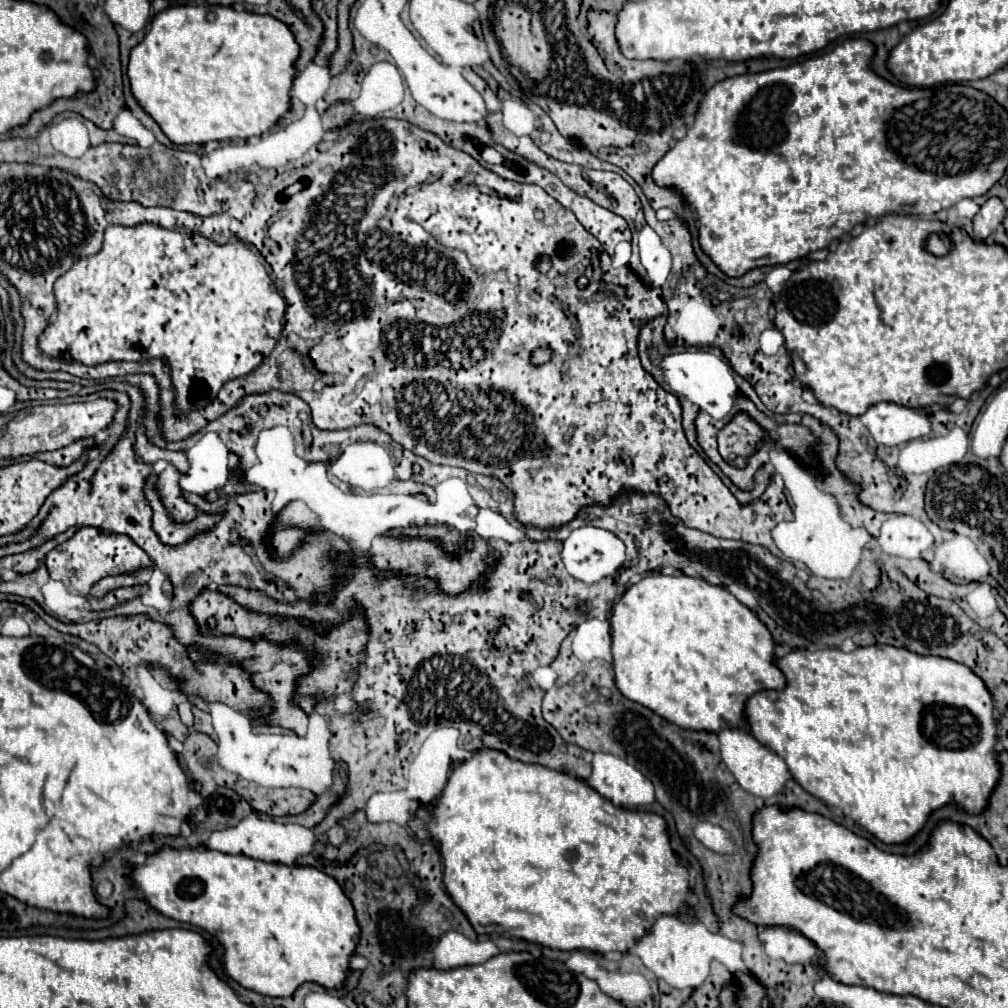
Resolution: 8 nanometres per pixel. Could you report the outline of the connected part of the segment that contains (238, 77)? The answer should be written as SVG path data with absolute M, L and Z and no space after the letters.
M186 4L164 9L154 17L154 21L150 25L150 31L146 33L144 41L140 45L136 45L130 53L128 77L130 77L134 97L144 107L144 111L154 117L154 121L162 127L162 131L170 137L172 143L176 143L176 145L192 145L192 143L204 145L208 141L258 137L258 135L266 133L270 127L274 127L278 123L278 119L284 117L286 111L290 109L290 87L292 87L292 79L296 75L298 57L300 57L300 45L296 43L294 33L290 31L290 27L286 23L274 19L272 15L256 15L256 13L248 13L248 11L234 11L234 9L222 5L203 4L199 6Z

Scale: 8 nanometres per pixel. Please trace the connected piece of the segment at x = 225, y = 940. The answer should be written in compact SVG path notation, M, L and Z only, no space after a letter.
M164 847L150 855L144 865L134 865L132 879L156 911L216 935L224 945L224 971L242 987L268 997L290 997L304 983L318 983L326 989L344 987L350 957L360 941L360 925L350 899L330 875L314 867L264 863L246 855L226 855L212 849L176 851Z

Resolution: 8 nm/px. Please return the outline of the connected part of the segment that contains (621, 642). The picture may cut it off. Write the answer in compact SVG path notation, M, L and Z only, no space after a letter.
M652 575L652 577L644 577L638 583L630 585L622 597L618 599L618 603L612 607L612 615L610 615L610 623L612 623L612 655L614 655L614 675L616 675L616 687L620 689L620 693L630 699L636 701L652 711L656 711L656 715L668 719L670 723L676 723L678 727L690 729L690 731L720 731L720 727L746 727L746 701L756 695L758 691L764 689L774 689L774 691L782 691L786 687L786 677L784 673L778 669L776 655L774 655L774 639L770 635L770 631L766 629L766 625L756 617L754 611L750 611L746 605L742 605L728 589L720 587L720 585L712 585L700 577L688 577L688 575Z

